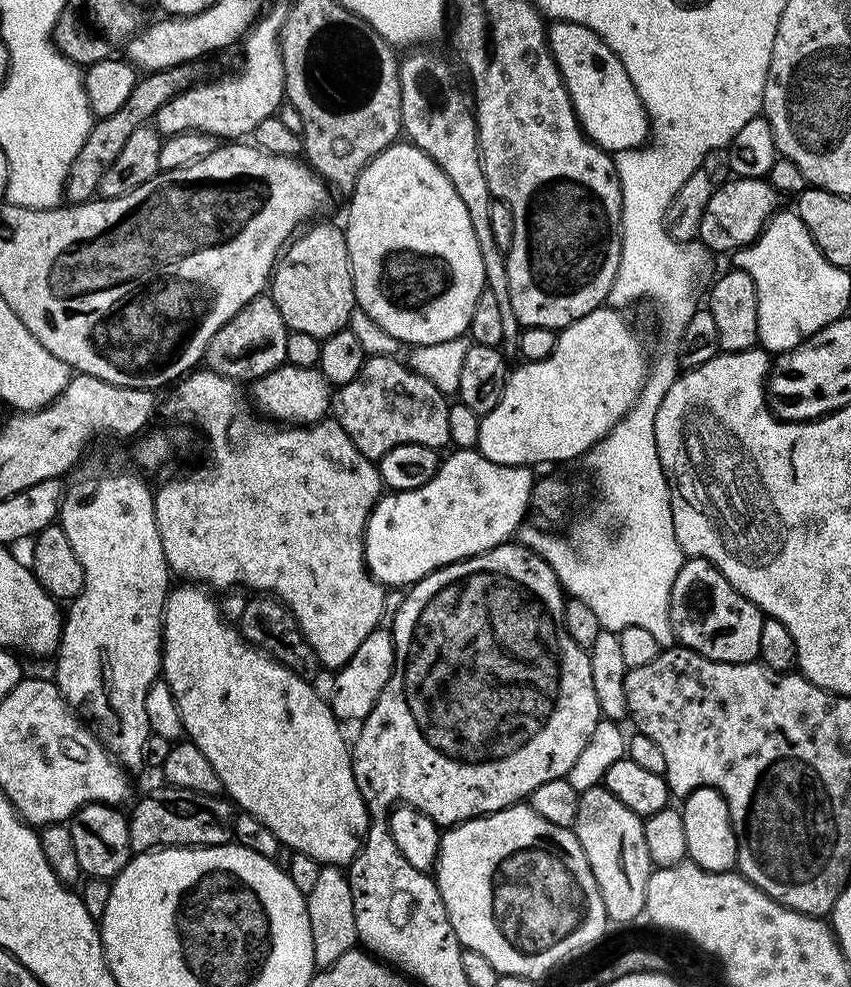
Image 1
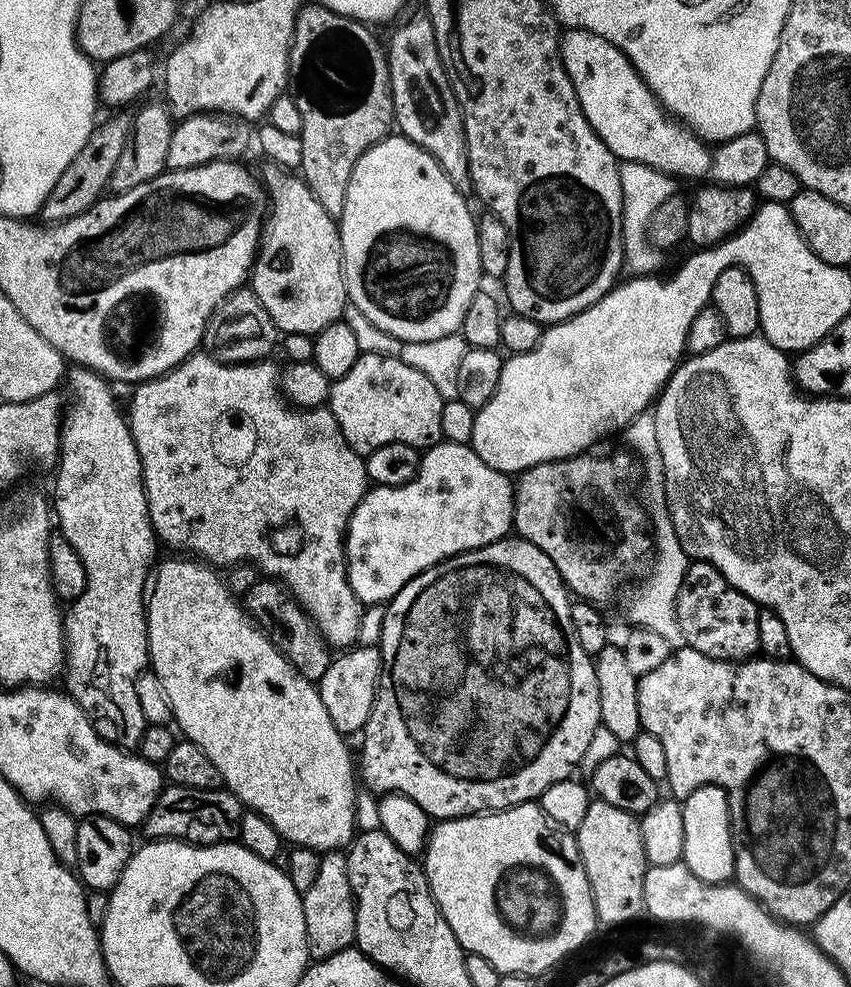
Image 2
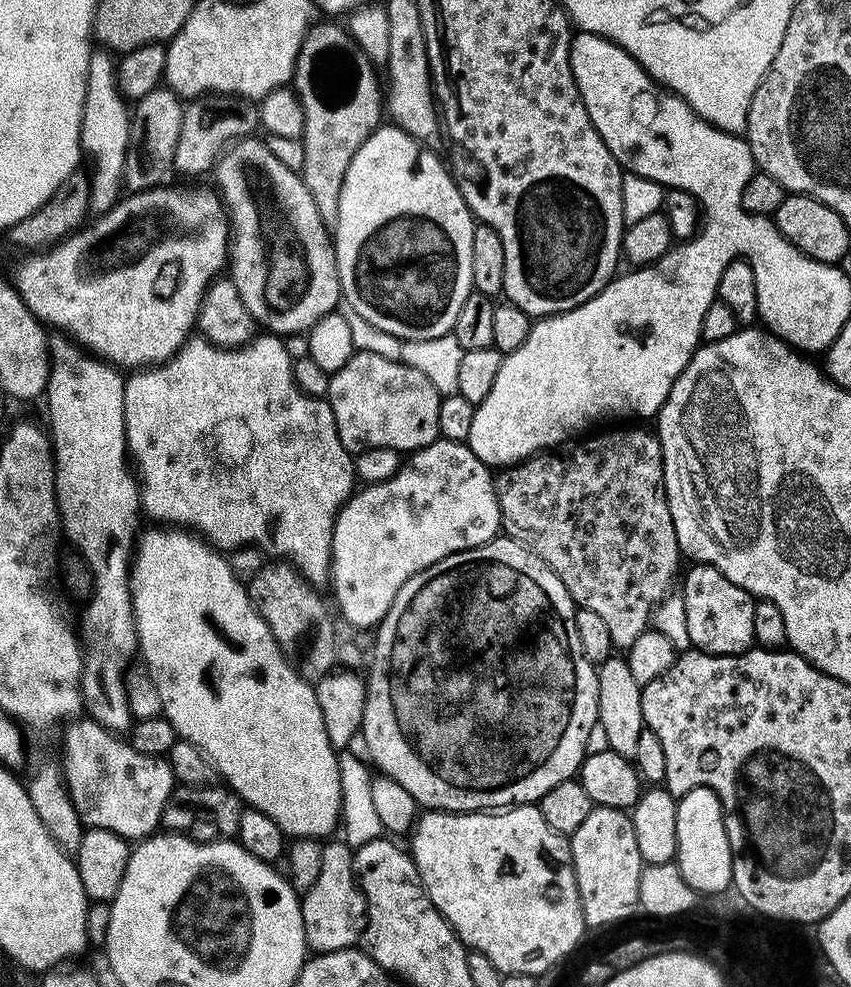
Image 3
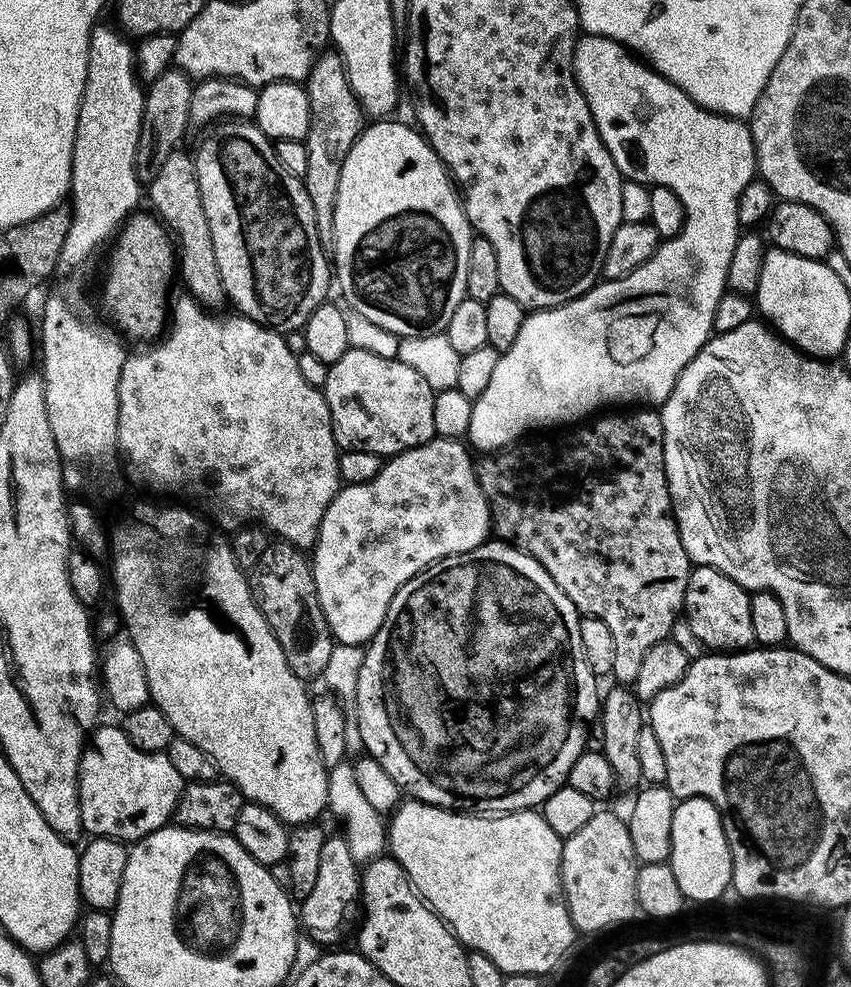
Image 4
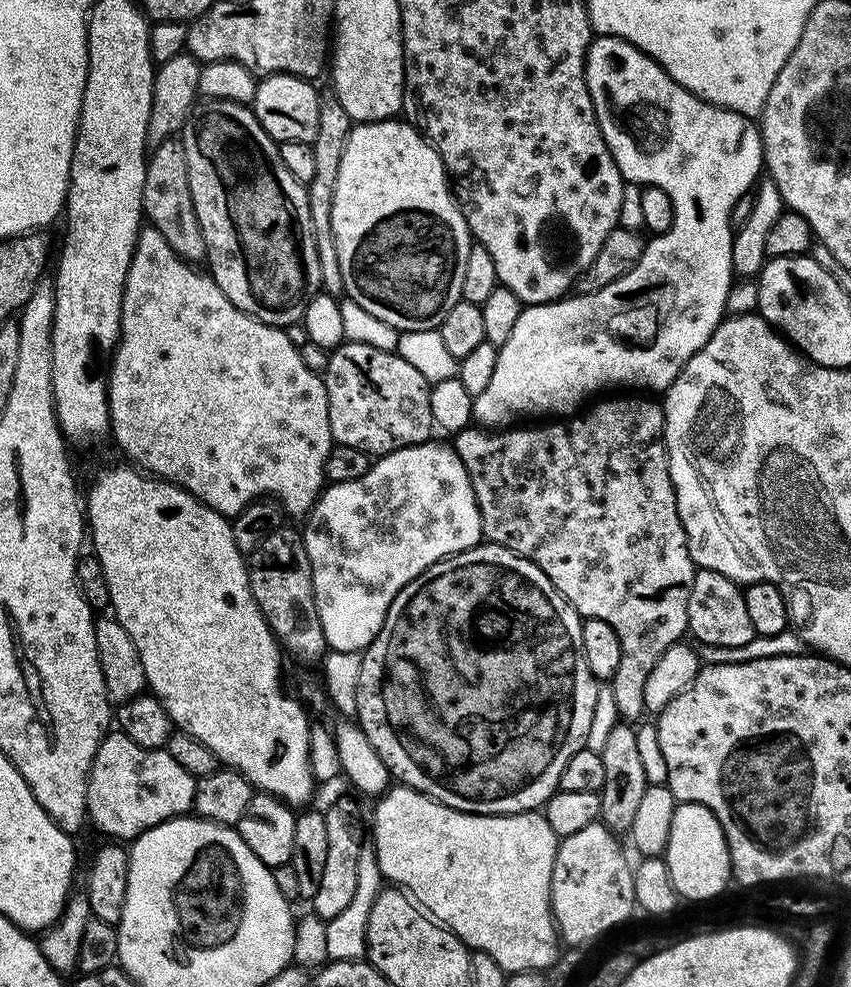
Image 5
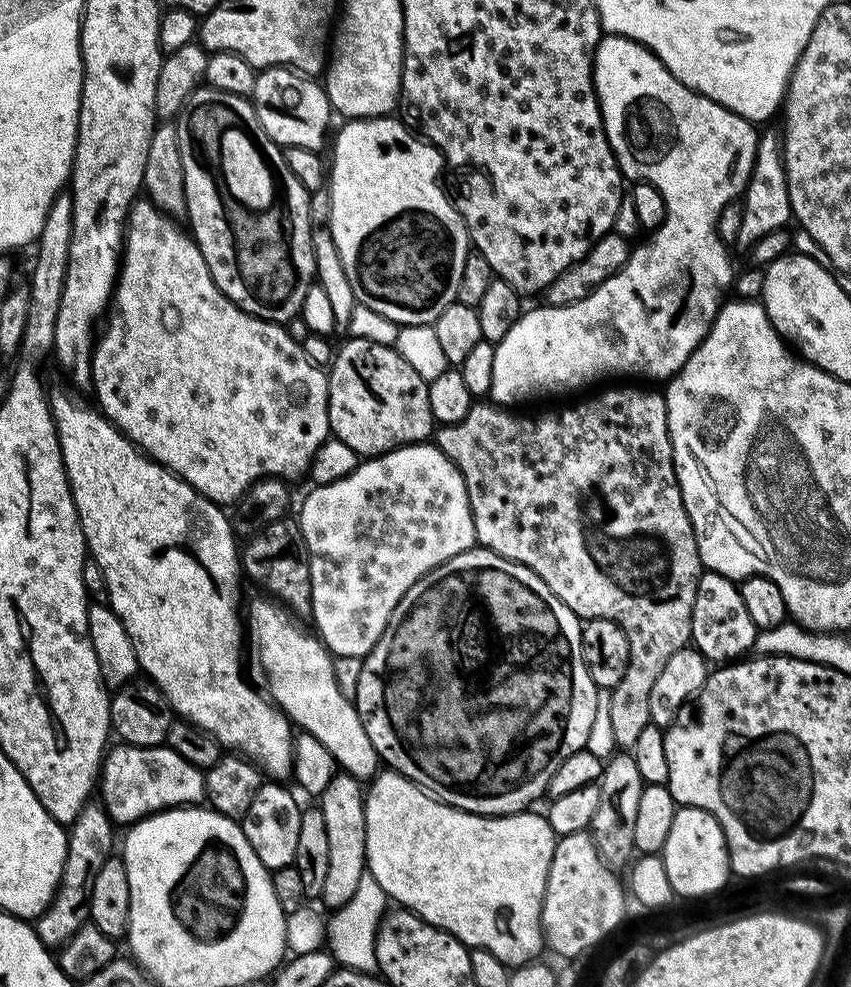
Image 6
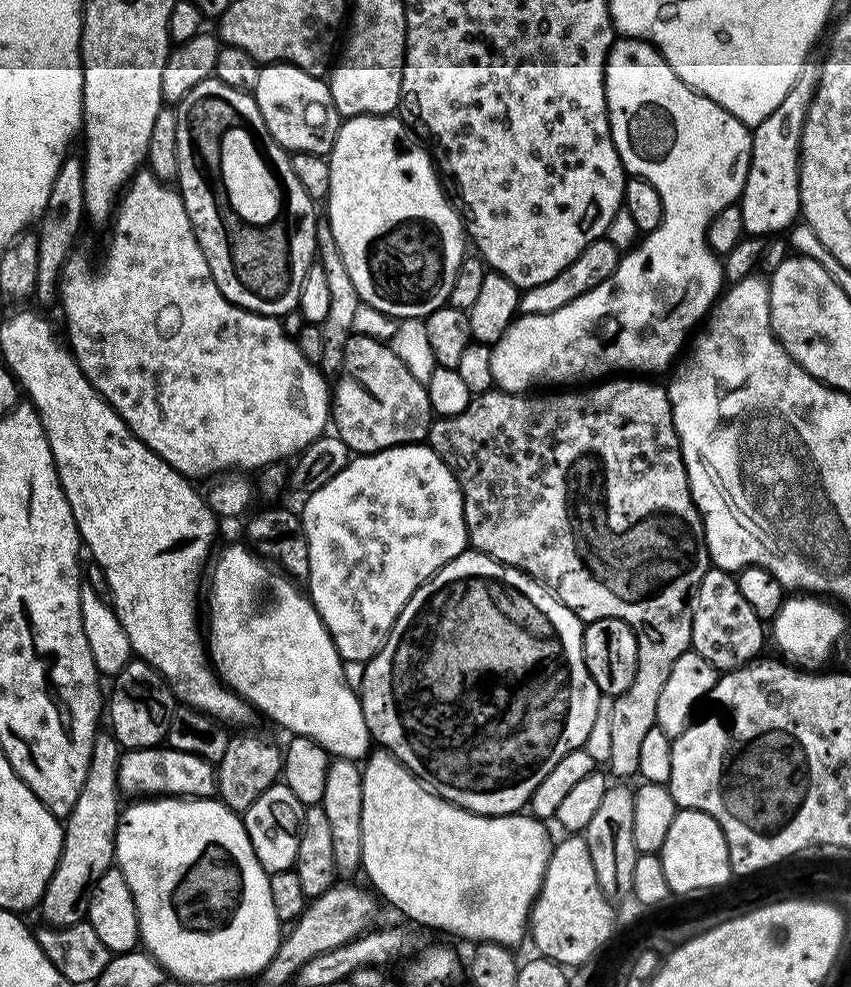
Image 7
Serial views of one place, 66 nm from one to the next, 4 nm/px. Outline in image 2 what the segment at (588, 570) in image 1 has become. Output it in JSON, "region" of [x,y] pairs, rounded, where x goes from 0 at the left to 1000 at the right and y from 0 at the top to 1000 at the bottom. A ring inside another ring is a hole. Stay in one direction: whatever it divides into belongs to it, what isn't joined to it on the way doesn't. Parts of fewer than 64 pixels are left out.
{"region":[[[765,416],[756,417],[745,424],[732,435],[731,442],[738,445],[737,453],[750,463],[754,471],[754,490],[757,486],[756,510],[764,524],[764,539],[769,544],[769,566],[765,568],[766,581],[757,588],[752,596],[752,604],[747,604],[738,612],[738,632],[749,636],[770,638],[783,650],[787,650],[791,659],[805,656],[804,643],[797,634],[794,625],[794,607],[799,601],[801,590],[806,586],[806,578],[811,564],[801,557],[801,549],[797,549],[797,541],[790,532],[790,522],[785,519],[785,508],[780,501],[780,473],[776,463],[773,444],[769,436],[769,420]]]}

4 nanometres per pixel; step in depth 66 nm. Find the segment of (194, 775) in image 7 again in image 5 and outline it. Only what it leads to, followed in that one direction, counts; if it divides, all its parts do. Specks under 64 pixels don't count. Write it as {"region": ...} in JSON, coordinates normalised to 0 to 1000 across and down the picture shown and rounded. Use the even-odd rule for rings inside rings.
{"region":[[[128,741],[110,764],[110,772],[103,785],[103,831],[107,838],[109,835],[115,842],[127,846],[123,848],[135,849],[141,853],[154,852],[182,835],[224,824],[230,792],[231,787],[214,780],[214,776],[209,776],[209,772],[204,772],[204,768],[200,768],[193,758],[168,758],[153,752],[146,742]]]}

